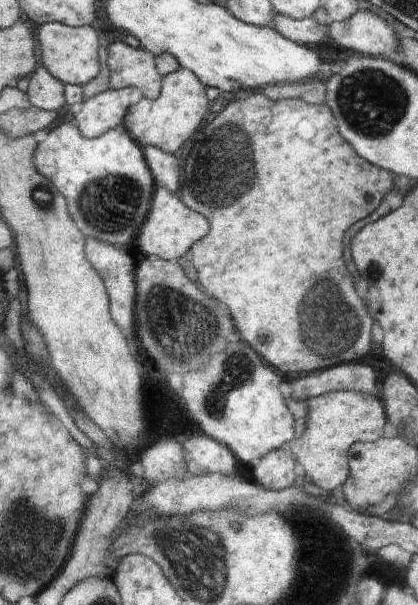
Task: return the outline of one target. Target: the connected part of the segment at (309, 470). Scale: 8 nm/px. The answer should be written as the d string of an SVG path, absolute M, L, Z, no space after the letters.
M334 391L303 401L291 399L294 414L294 439L287 447L299 468L299 473L323 489L341 489L349 477L347 451L358 441L372 442L383 437L383 427L389 425L385 410L377 397L361 391Z

